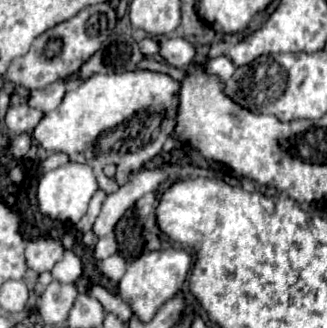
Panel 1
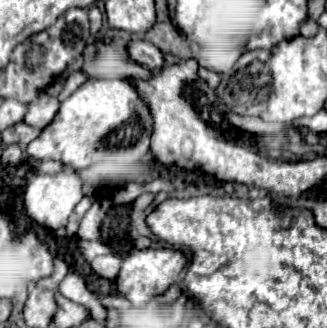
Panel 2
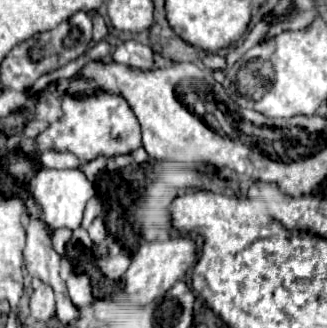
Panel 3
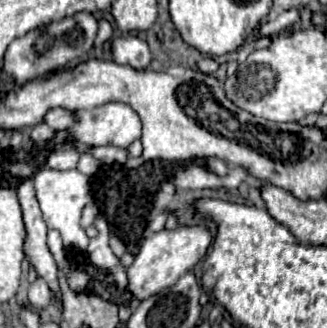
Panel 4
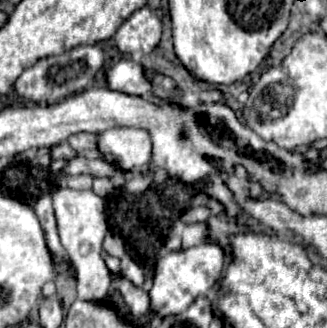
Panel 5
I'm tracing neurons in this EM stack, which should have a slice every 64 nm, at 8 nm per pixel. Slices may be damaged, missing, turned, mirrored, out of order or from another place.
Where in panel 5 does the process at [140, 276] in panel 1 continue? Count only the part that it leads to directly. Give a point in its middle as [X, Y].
[180, 277]

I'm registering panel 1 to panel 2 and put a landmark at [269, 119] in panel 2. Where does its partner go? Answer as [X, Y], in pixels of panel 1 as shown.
[286, 118]

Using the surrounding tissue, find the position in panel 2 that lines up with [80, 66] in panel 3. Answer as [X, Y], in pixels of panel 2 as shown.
[81, 65]

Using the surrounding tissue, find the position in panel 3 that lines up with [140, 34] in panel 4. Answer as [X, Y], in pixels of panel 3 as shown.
[134, 34]

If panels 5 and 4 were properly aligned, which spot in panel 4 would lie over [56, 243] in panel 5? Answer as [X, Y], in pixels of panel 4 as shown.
[38, 216]

